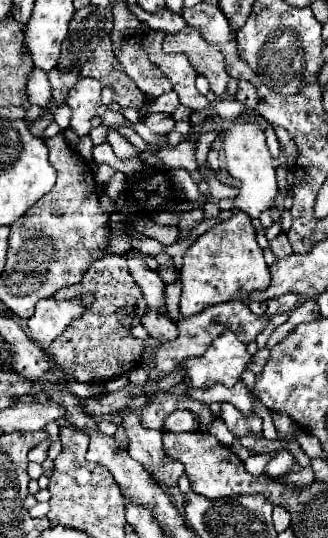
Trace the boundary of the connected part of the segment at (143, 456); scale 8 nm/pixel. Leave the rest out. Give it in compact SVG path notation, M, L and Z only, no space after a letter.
M126 414L122 424L130 438L128 454L144 466L144 470L158 482L158 486L172 490L172 486L176 486L178 478L182 476L184 466L166 456L162 446L162 432L142 428L140 418L132 418L132 414Z

